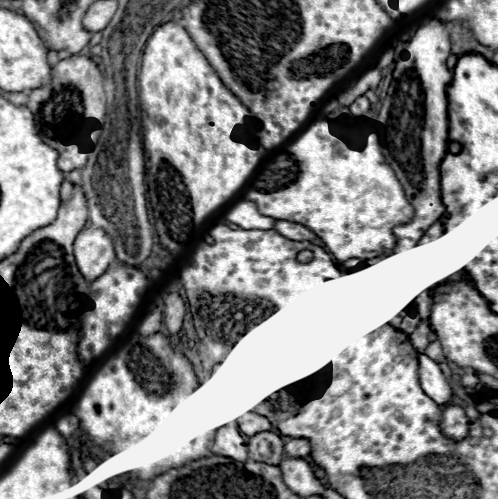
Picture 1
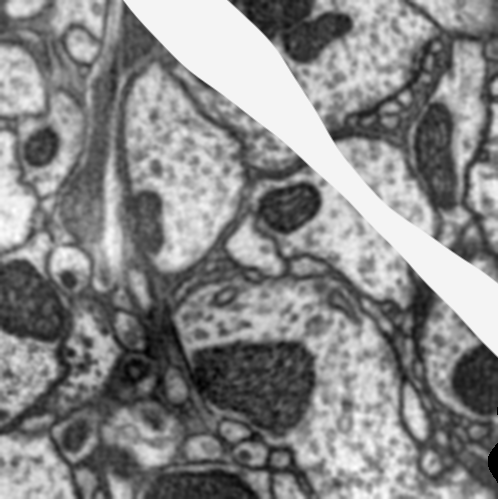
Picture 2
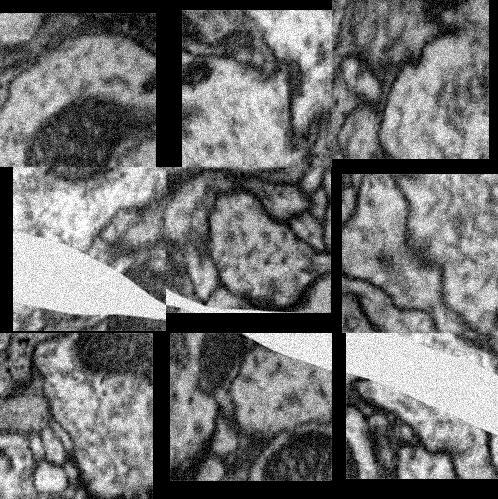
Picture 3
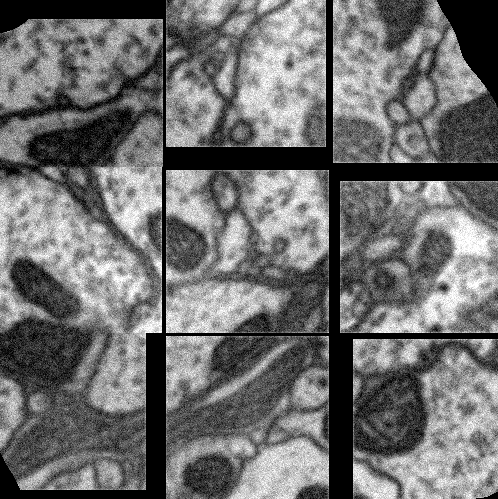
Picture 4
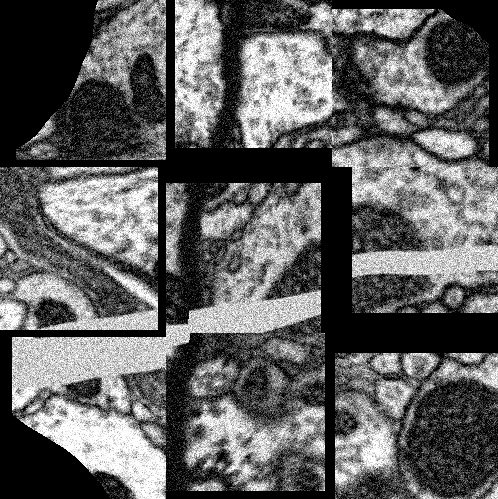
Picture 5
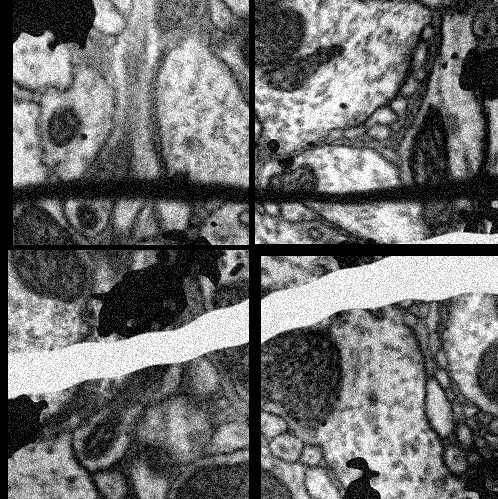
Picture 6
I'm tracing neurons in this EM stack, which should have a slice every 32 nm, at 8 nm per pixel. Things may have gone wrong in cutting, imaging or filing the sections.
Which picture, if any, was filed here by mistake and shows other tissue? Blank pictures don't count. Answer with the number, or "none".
3

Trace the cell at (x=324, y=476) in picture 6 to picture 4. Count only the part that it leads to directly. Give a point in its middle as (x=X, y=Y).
(x=420, y=98)

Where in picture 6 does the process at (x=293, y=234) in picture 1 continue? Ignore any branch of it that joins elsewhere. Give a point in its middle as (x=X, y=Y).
(x=296, y=211)

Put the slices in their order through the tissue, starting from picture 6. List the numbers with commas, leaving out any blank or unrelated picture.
6, 2, 5, 4, 1

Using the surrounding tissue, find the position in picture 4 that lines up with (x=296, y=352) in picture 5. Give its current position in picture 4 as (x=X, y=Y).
(x=393, y=243)

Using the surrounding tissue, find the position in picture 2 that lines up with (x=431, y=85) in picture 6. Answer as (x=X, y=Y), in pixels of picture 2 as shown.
(x=438, y=92)

